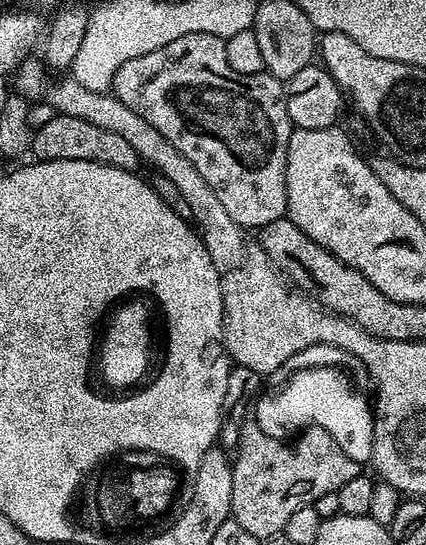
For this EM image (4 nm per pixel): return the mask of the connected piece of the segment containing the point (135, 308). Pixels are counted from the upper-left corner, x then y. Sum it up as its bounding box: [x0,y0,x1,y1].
[85,286,173,402]

